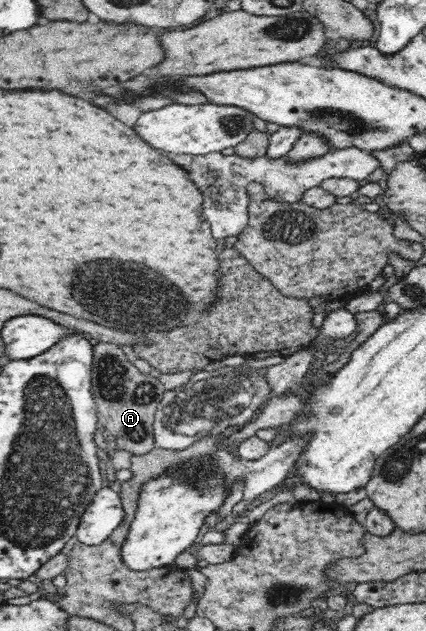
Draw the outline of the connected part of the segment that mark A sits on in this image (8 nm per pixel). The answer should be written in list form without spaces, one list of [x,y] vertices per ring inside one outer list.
[[[103,341],[93,345],[93,356],[93,399],[99,421],[115,437],[113,449],[133,456],[151,452],[156,448],[154,419],[158,404],[166,391],[165,387],[158,378],[138,371],[114,342]]]

